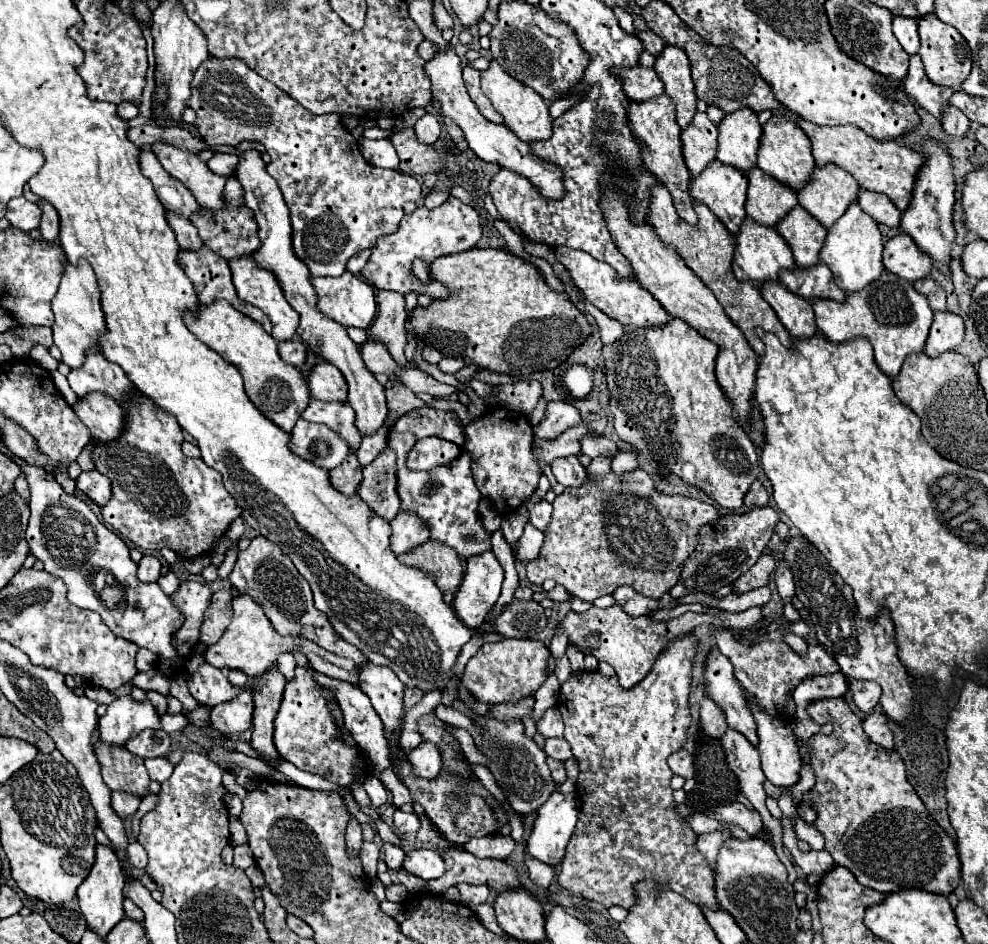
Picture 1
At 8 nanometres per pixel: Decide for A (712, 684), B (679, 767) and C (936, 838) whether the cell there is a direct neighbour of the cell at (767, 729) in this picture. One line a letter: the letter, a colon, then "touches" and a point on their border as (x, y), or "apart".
A: touches (754, 720)
B: apart
C: touches (798, 750)

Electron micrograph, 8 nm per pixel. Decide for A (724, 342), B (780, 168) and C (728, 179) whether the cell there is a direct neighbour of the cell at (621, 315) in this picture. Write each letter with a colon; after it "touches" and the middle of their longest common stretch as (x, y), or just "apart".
A: touches (654, 297)
B: apart
C: apart

